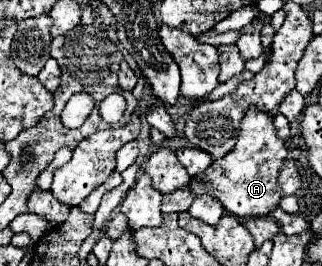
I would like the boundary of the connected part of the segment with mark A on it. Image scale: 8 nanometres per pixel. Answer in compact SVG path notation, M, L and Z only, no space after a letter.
M247 111L247 115L243 117L243 123L241 123L241 133L239 133L239 139L237 139L237 145L233 151L229 151L223 159L219 161L213 161L201 175L195 175L191 179L191 193L195 195L203 195L203 193L209 193L211 197L215 197L217 201L221 201L221 205L225 207L227 213L231 215L239 215L239 217L265 217L269 215L271 211L275 211L279 207L279 201L285 197L283 191L279 189L277 185L277 177L279 177L279 171L283 167L283 161L287 157L287 149L283 145L283 141L277 137L275 133L275 127L273 127L273 119L269 115L263 115L261 111Z

